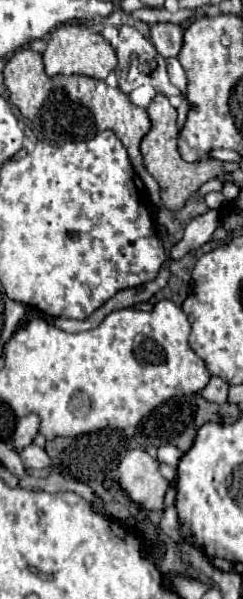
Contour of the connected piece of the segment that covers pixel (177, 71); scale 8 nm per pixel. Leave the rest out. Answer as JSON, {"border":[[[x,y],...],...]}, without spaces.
{"border":[[[168,58],[166,64],[168,64],[170,80],[174,82],[174,86],[178,86],[178,88],[182,90],[182,94],[186,94],[186,92],[184,92],[184,90],[186,90],[186,76],[184,76],[184,70],[182,70],[178,58]]]}

